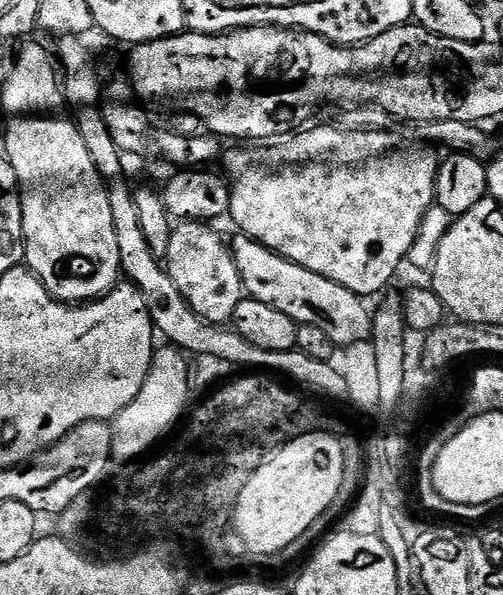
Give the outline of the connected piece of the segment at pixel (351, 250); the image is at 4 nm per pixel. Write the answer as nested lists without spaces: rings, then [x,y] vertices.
[[[334,124],[334,126],[317,126],[314,130],[304,130],[294,133],[284,140],[274,141],[272,144],[258,145],[261,146],[258,150],[226,149],[224,151],[225,170],[223,169],[223,174],[229,180],[229,191],[231,192],[228,217],[233,218],[234,224],[238,226],[236,229],[247,235],[248,238],[254,238],[262,246],[274,250],[287,260],[291,260],[327,280],[335,280],[335,284],[347,288],[352,294],[358,296],[377,294],[396,276],[401,262],[403,266],[403,263],[408,259],[409,250],[420,231],[424,214],[435,204],[434,184],[437,182],[439,158],[436,158],[436,156],[438,151],[431,148],[425,154],[421,150],[414,154],[413,151],[406,150],[400,140],[393,136],[393,133],[389,130],[346,130],[337,124]]]

